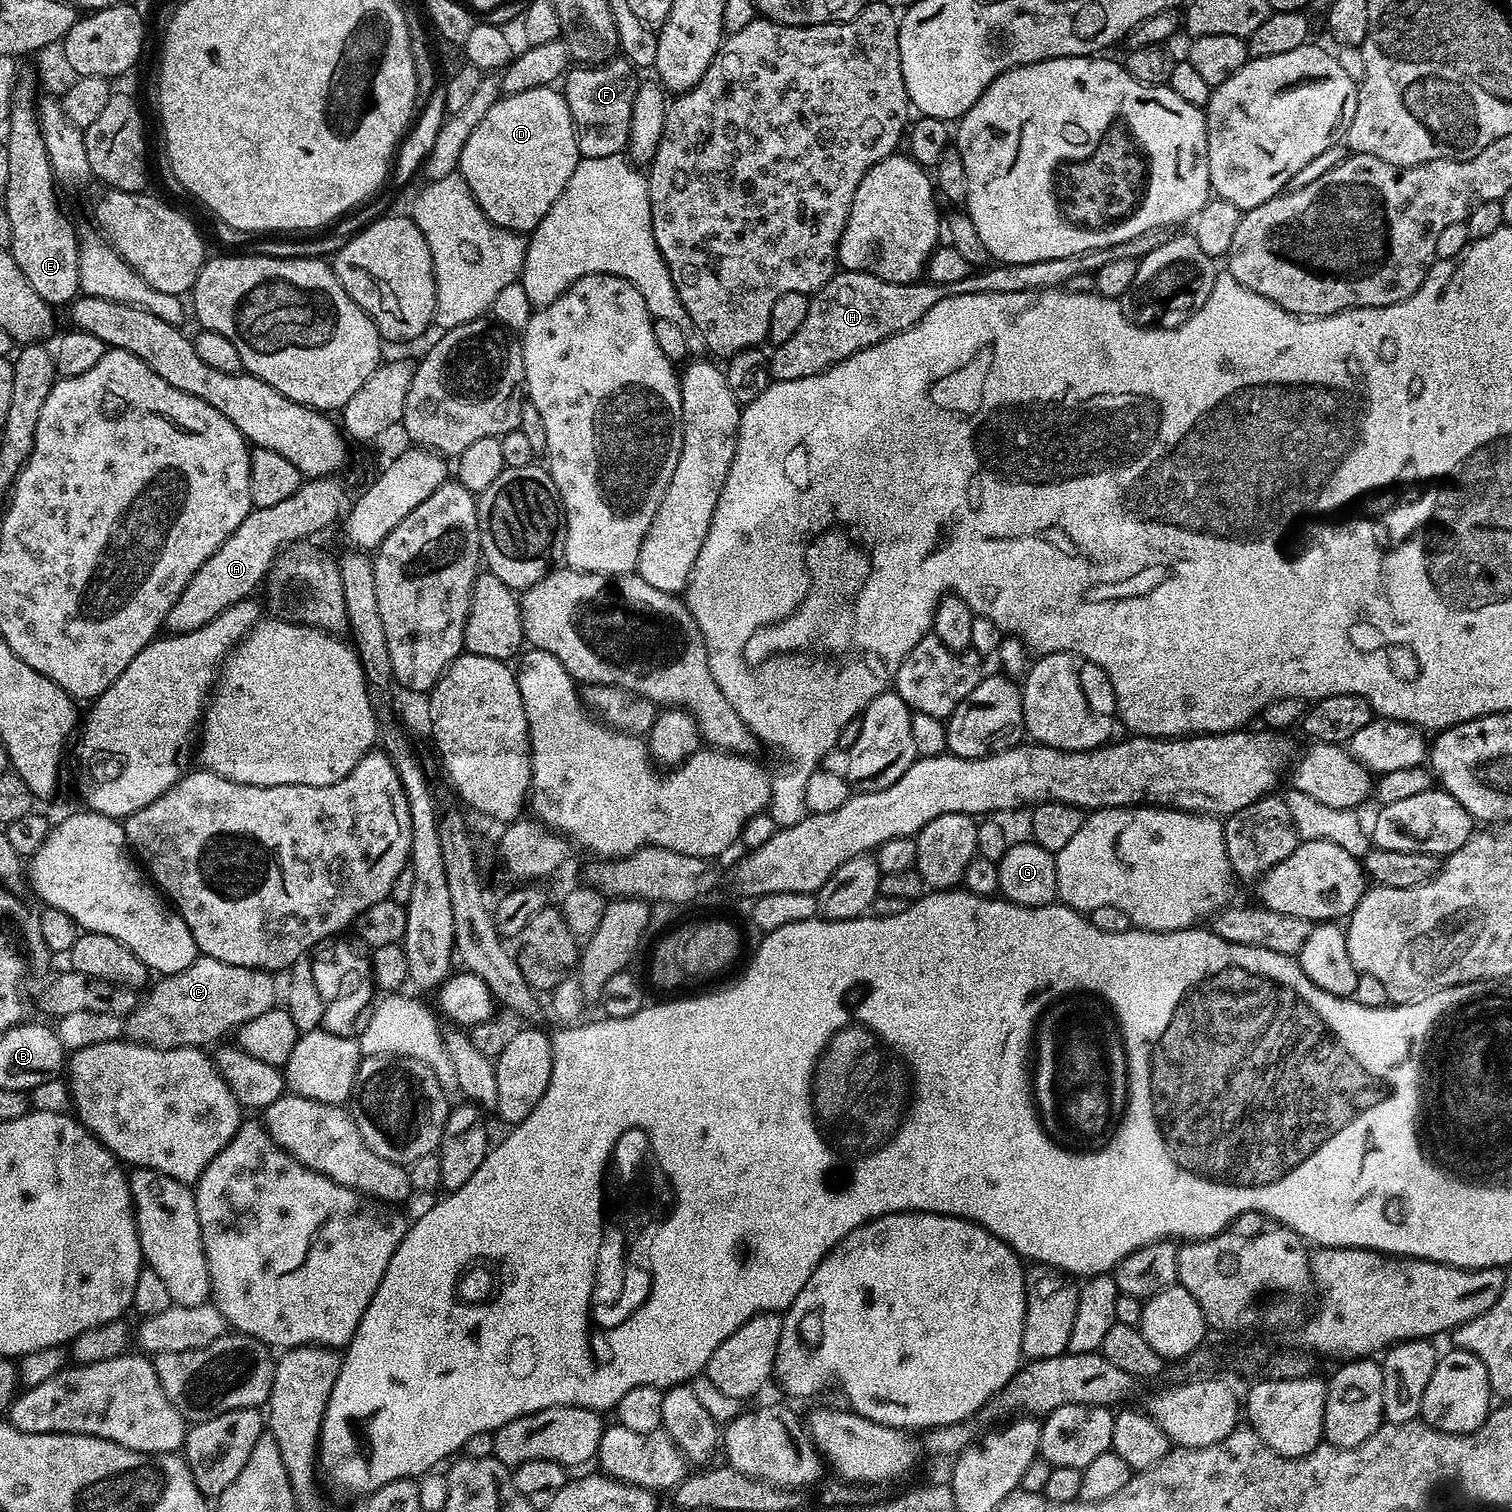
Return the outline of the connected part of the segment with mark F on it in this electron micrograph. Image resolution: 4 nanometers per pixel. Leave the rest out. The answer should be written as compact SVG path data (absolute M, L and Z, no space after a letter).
M623 58L606 60L603 64L569 67L562 80L562 91L566 106L570 106L570 118L574 122L578 150L583 159L619 156L627 149L630 114L634 110L634 94L638 87L638 79L636 80L635 75L637 76L637 73L632 65Z

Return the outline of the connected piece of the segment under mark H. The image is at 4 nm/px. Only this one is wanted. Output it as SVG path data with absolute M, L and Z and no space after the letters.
M1167 228L1146 230L1146 234L1137 234L1126 242L1114 246L1102 247L1096 251L1070 255L1067 258L1042 259L1038 262L996 264L985 270L978 270L961 281L933 283L929 280L915 284L886 282L869 272L837 271L836 275L816 292L811 293L806 318L786 342L775 345L770 352L768 370L773 381L797 380L810 378L824 372L830 366L850 358L858 350L874 346L910 326L914 326L930 309L944 297L956 297L958 294L970 293L1020 293L1051 291L1063 287L1071 275L1096 271L1107 262L1117 258L1134 258L1158 250L1162 242L1170 239Z

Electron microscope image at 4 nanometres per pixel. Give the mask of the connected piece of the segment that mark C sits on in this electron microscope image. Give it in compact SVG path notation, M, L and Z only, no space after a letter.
M197 955L196 961L186 970L173 976L160 976L159 979L147 989L148 997L141 999L136 1009L126 1018L127 1039L138 1044L154 1046L155 1048L198 1048L203 1049L204 1044L215 1045L228 1031L238 1030L250 1018L258 1018L258 1014L266 1014L266 1010L277 1007L276 1000L277 977L271 972L263 972L260 968L247 968L246 966L230 966L230 962L218 962L218 958Z

